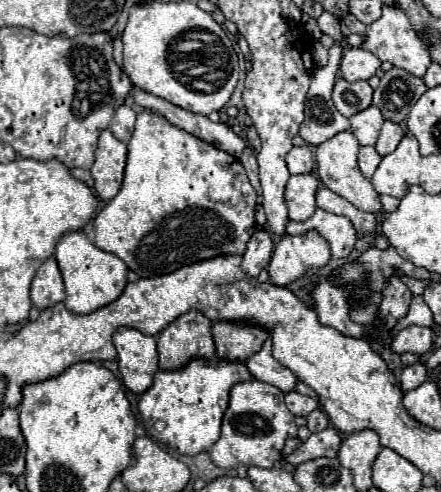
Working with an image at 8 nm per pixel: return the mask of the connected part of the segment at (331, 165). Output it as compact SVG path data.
M338 132L334 138L318 144L316 146L318 176L324 182L324 186L328 186L332 192L336 192L342 198L346 198L348 202L352 202L356 208L376 214L376 212L382 210L382 204L378 200L376 190L372 188L372 182L368 178L364 178L362 172L358 170L358 162L356 162L358 148L360 148L360 144L358 144L358 140L354 138L352 132Z

